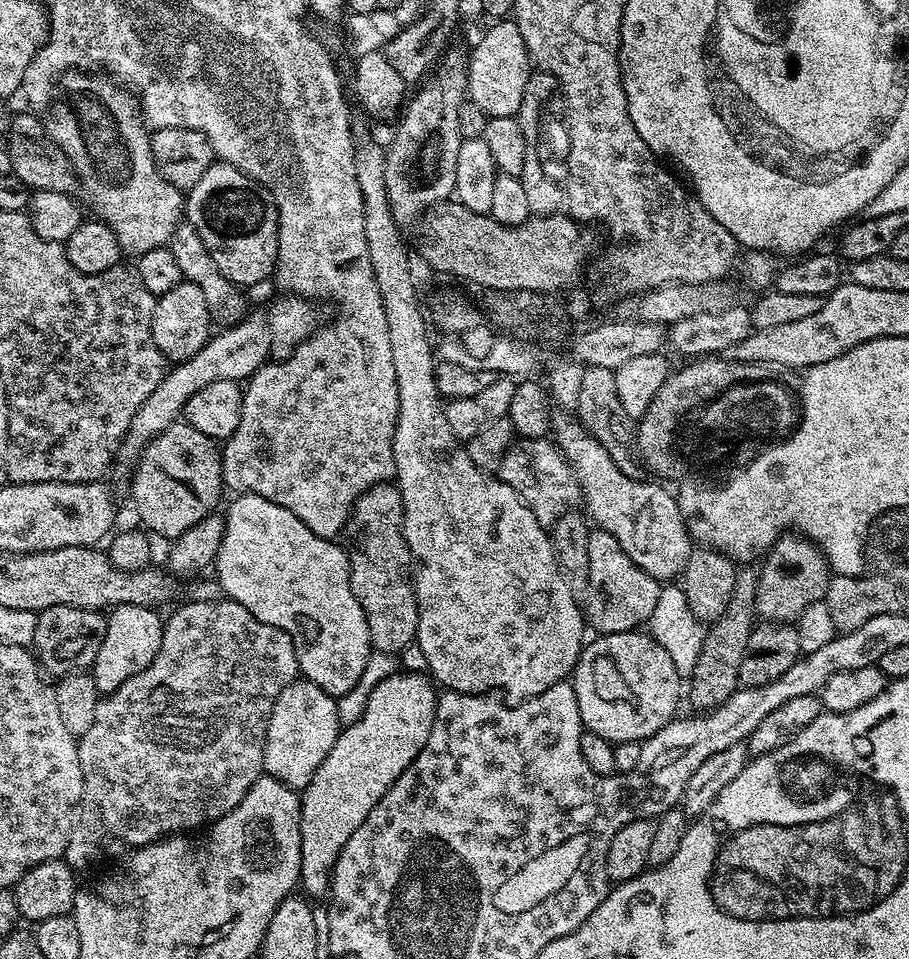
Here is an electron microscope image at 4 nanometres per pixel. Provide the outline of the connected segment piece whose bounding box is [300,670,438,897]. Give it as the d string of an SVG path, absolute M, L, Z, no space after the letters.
M397 670L371 690L360 720L341 727L330 754L322 758L322 766L302 790L300 878L309 897L329 891L332 867L346 842L350 842L350 834L366 822L366 814L378 806L386 790L426 746L437 699L437 685L424 672Z

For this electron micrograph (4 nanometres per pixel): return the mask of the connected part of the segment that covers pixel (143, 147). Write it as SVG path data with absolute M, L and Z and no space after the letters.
M84 70L65 75L63 84L64 97L51 101L46 127L48 136L64 151L66 158L70 158L79 191L84 191L89 206L96 211L93 213L114 230L121 249L127 255L129 252L132 258L138 258L146 254L146 250L165 247L176 227L185 219L186 196L157 169L150 128L140 111L137 97L115 79Z

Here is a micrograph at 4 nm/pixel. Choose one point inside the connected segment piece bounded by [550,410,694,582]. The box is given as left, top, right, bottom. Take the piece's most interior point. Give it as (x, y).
(646, 519)

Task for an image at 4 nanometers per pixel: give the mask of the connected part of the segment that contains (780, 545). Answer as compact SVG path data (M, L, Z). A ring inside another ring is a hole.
M785 534L772 545L770 555L759 569L754 612L764 622L795 622L810 602L825 599L830 569L817 544L799 534Z

